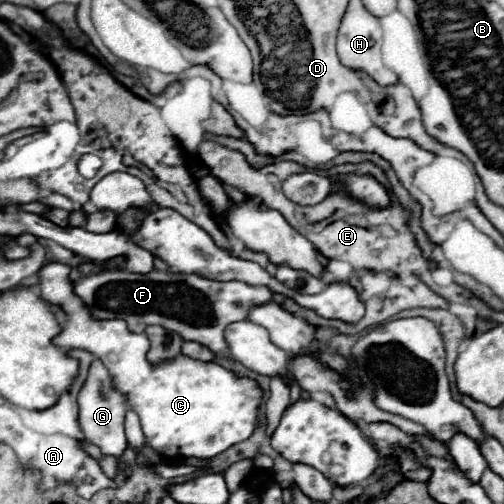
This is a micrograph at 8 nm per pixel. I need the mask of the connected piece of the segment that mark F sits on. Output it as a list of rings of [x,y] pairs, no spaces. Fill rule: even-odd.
[[[106,269],[74,283],[74,293],[84,301],[94,319],[122,319],[130,331],[142,333],[148,325],[162,325],[176,331],[184,341],[196,341],[214,353],[228,353],[224,341],[226,325],[248,317],[250,307],[272,299],[274,291],[266,285],[248,285],[240,281],[214,281],[200,275],[150,271],[148,275],[126,269]]]

